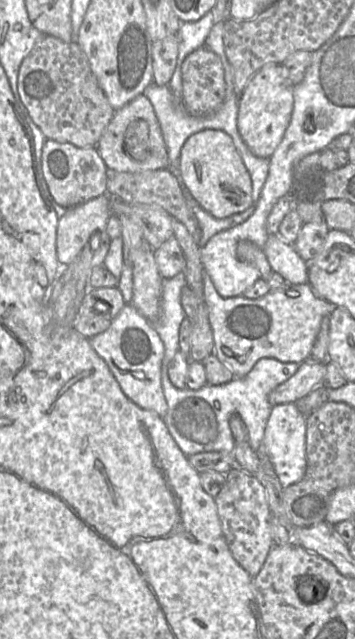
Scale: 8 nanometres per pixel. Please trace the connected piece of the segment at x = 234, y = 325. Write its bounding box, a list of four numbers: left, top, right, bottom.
[203,271,337,379]

